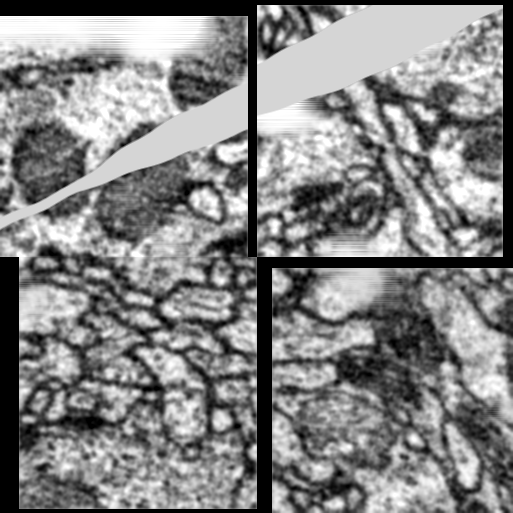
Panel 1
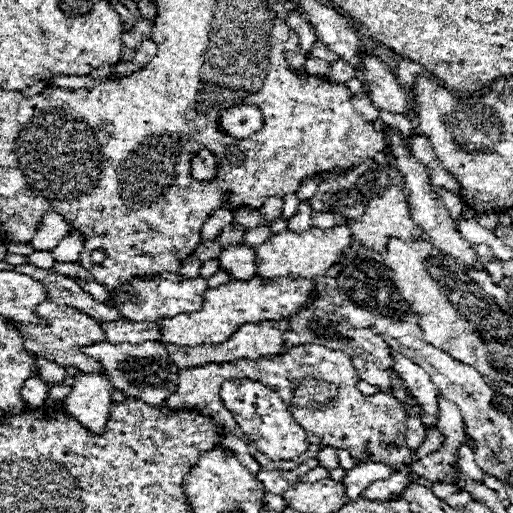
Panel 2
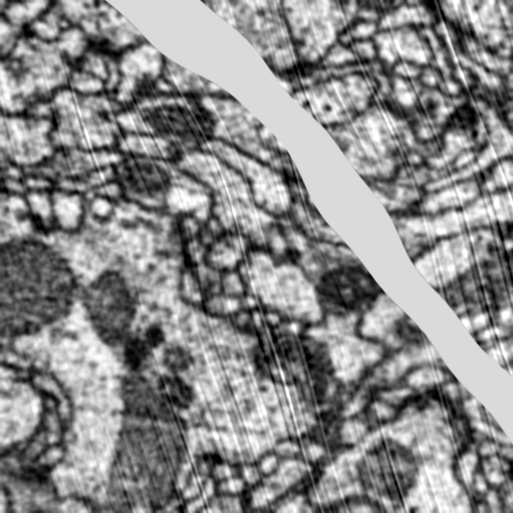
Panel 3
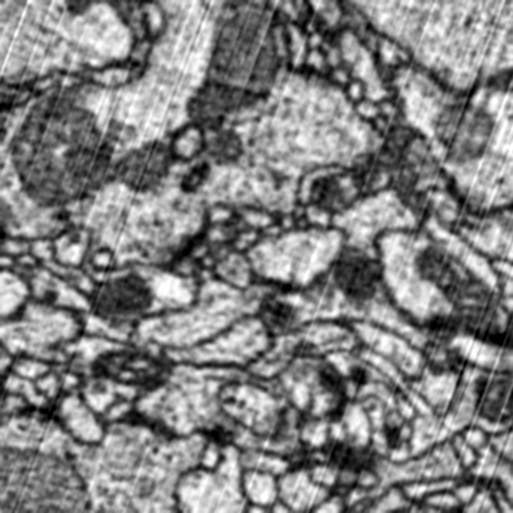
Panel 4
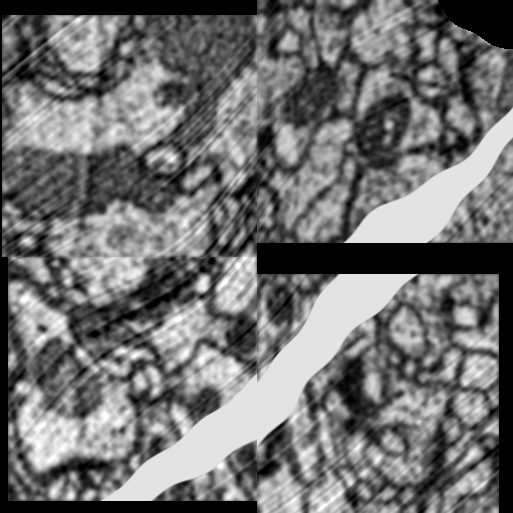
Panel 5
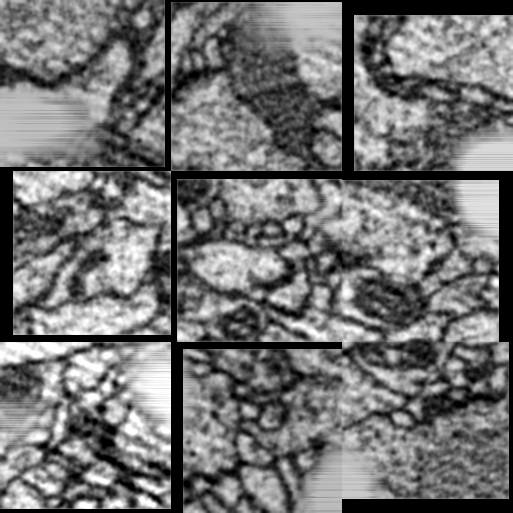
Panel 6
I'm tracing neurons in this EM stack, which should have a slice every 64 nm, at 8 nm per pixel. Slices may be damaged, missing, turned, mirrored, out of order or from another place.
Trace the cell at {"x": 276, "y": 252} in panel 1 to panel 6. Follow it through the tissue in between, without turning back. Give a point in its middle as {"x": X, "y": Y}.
{"x": 295, "y": 250}

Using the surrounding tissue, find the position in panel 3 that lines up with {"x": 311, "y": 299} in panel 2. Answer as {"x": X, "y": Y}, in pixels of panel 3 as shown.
{"x": 308, "y": 252}

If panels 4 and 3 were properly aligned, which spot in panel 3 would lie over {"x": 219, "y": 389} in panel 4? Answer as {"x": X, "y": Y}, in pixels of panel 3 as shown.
{"x": 258, "y": 133}

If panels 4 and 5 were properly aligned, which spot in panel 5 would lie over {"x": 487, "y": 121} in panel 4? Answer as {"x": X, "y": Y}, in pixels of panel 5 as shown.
{"x": 49, "y": 407}

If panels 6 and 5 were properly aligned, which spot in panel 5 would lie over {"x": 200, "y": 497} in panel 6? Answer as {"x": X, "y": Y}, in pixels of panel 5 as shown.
{"x": 464, "y": 432}

